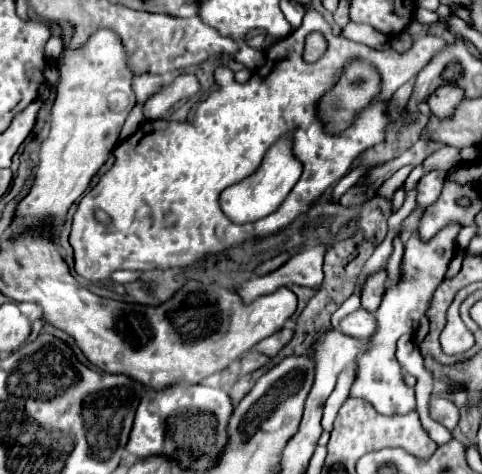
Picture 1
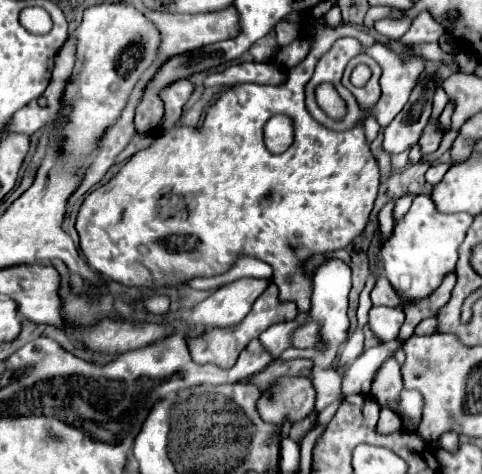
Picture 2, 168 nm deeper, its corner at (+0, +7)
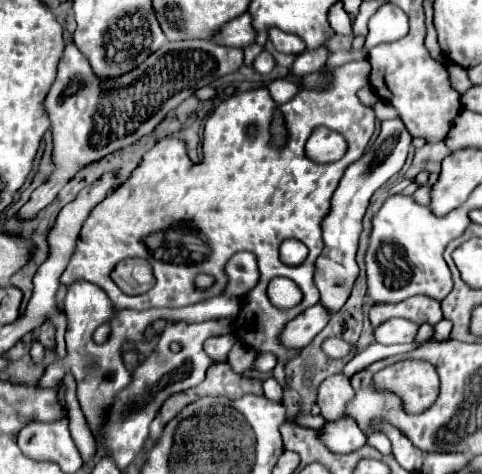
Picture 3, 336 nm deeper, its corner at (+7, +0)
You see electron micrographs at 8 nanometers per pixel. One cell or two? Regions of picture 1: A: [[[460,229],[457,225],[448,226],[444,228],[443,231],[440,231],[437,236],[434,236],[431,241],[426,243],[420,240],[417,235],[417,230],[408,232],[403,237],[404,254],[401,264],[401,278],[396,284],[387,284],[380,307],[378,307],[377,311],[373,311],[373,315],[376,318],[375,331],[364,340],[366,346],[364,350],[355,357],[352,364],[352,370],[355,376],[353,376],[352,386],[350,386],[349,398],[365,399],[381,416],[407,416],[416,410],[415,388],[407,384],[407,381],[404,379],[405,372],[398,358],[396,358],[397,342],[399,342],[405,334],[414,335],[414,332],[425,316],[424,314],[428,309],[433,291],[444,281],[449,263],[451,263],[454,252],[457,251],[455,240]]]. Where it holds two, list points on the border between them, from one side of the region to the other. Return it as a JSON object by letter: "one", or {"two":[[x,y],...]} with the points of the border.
{"A":"one"}

